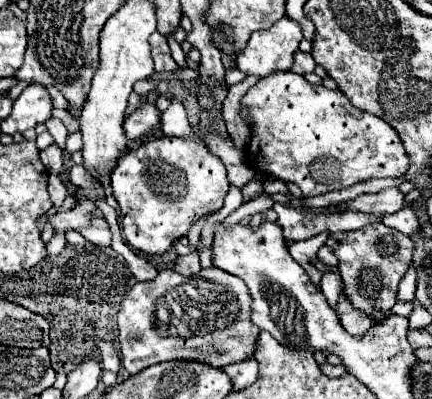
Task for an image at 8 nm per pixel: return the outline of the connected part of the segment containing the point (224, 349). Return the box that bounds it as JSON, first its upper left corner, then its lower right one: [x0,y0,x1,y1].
[117,267,259,375]

